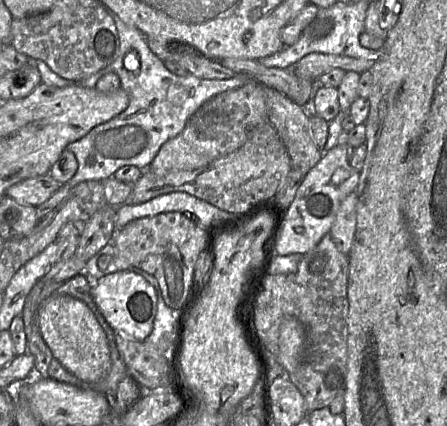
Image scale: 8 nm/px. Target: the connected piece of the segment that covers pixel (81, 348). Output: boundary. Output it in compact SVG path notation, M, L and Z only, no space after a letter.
M51 295L39 305L37 321L41 336L53 357L86 383L101 382L111 368L108 340L91 309L70 295Z

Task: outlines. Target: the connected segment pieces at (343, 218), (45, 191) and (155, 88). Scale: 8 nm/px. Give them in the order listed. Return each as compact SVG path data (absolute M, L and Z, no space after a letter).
M353 192L341 202L329 232L337 249L347 256L356 230L356 204L357 198Z
M49 174L39 175L10 186L5 195L22 205L37 207L47 201L60 185Z
M112 14L119 37L119 53L105 68L78 81L79 86L94 84L104 75L115 73L120 78L120 88L129 96L128 107L115 118L94 127L83 138L67 145L78 162L75 175L68 181L71 188L89 180L105 180L123 166L149 168L160 148L179 135L189 119L201 106L215 95L245 85L249 78L201 79L192 74L177 76L169 72L164 63L149 48L146 37L137 29L126 25Z

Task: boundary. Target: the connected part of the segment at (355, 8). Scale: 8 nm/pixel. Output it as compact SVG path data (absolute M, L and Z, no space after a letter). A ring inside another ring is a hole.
M359 1L354 4L335 2L329 8L319 8L314 20L302 31L297 42L285 46L280 51L259 59L266 67L288 68L310 53L323 53L348 56L357 59L378 60L380 51L370 50L360 45L359 37L364 33L366 11L370 3Z

